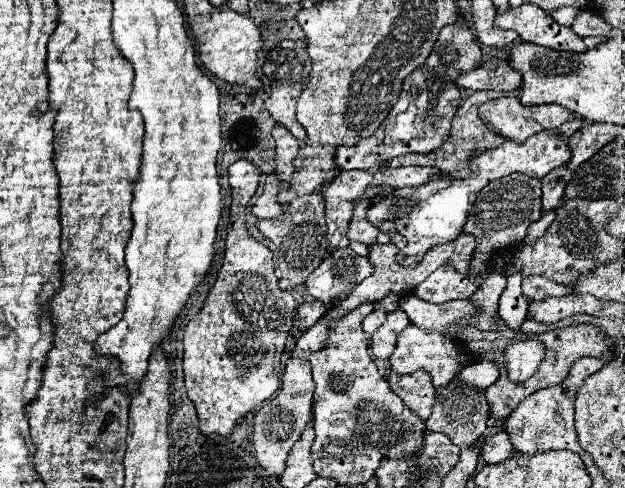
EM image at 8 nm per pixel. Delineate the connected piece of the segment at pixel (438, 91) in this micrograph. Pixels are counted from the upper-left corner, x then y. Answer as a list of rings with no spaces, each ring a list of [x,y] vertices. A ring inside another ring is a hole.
[[[460,16],[456,24],[450,24],[440,30],[440,36],[432,48],[432,54],[424,62],[422,68],[416,68],[410,76],[404,78],[402,92],[398,102],[402,100],[406,106],[398,108],[394,106],[388,114],[388,118],[380,124],[378,134],[372,134],[370,138],[364,138],[362,144],[356,146],[338,146],[336,148],[336,166],[340,170],[352,170],[352,168],[364,168],[364,170],[380,170],[382,162],[402,156],[408,152],[432,152],[436,150],[450,134],[452,118],[460,106],[460,90],[456,86],[456,78],[462,72],[468,72],[478,66],[482,54],[480,46],[474,40],[468,24]],[[416,132],[416,134],[412,134]],[[370,148],[370,150],[368,150]],[[380,148],[380,150],[372,150]]]

